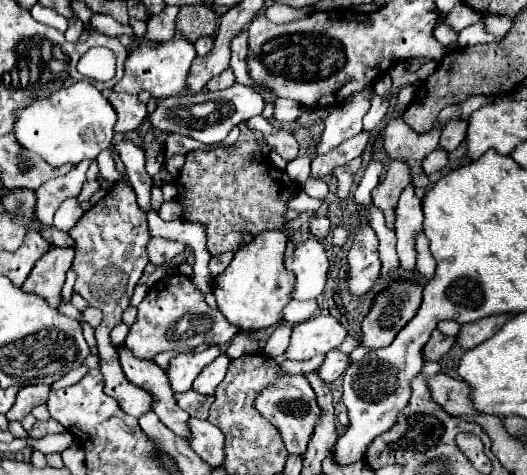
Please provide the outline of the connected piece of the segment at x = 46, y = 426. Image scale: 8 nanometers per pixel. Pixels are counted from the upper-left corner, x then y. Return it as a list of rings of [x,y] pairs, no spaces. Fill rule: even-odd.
[[[49,419],[49,421],[37,421],[31,431],[29,431],[29,437],[33,439],[41,439],[45,435],[51,435],[51,433],[61,433],[63,431],[63,425],[59,425],[55,419]]]

